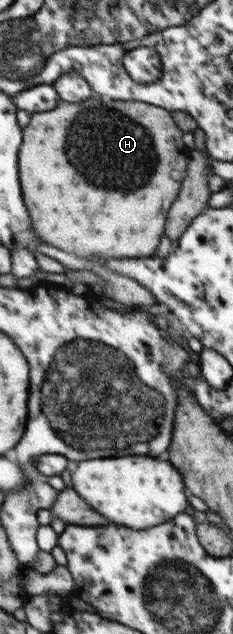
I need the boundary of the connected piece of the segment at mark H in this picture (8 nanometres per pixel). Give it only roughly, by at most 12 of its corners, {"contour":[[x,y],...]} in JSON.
{"contour":[[170,111],[31,113],[17,157],[41,242],[150,257],[187,175]]}

